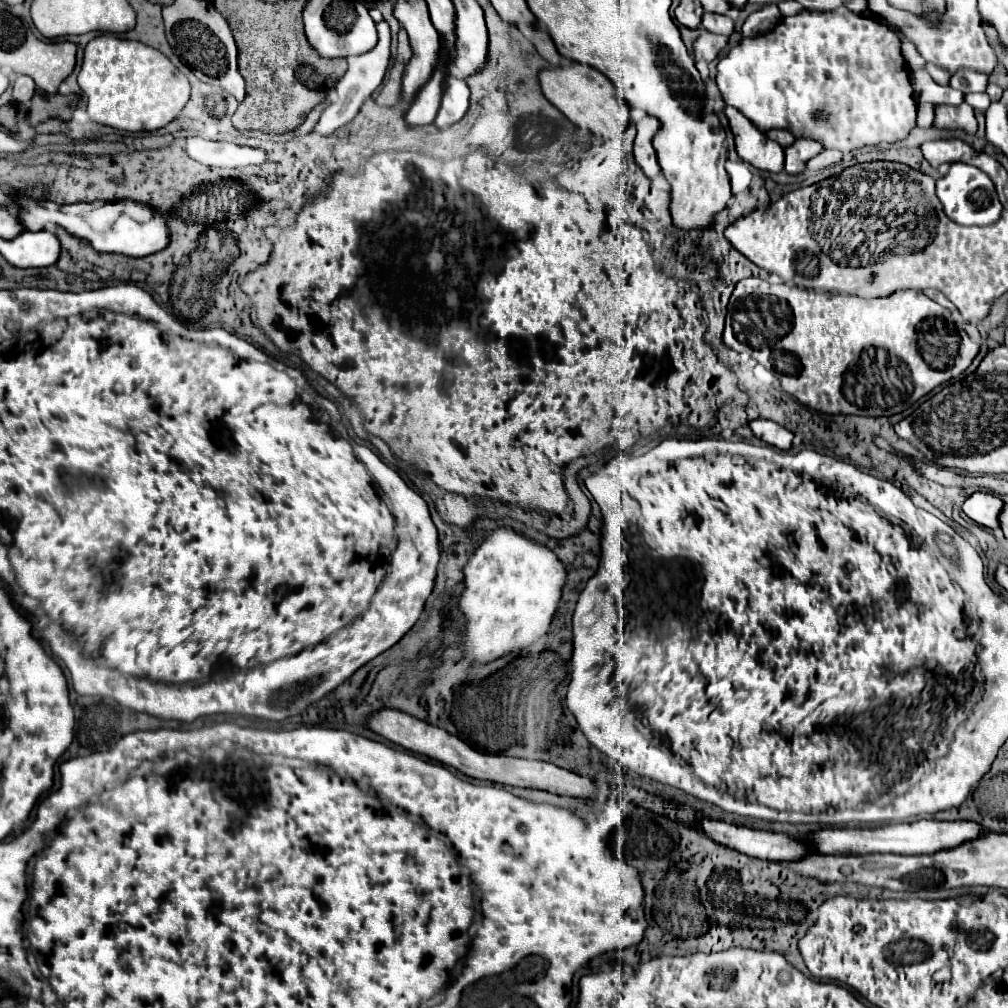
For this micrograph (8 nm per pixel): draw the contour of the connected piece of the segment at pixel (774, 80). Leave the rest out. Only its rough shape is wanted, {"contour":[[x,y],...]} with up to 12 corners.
{"contour":[[838,7],[718,63],[760,131],[852,151],[916,125],[898,37]]}

